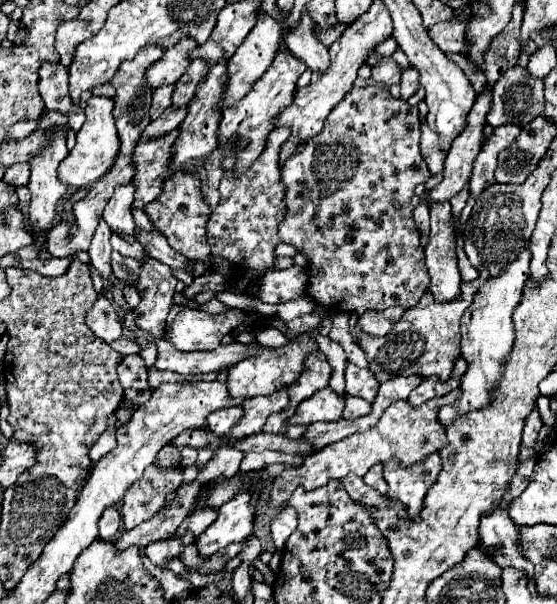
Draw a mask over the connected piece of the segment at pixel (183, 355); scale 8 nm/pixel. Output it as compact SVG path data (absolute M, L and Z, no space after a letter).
M157 340L157 360L153 368L171 370L177 374L203 374L225 366L241 362L241 356L249 354L249 346L233 342L229 346L219 346L209 352L179 352L171 342Z

